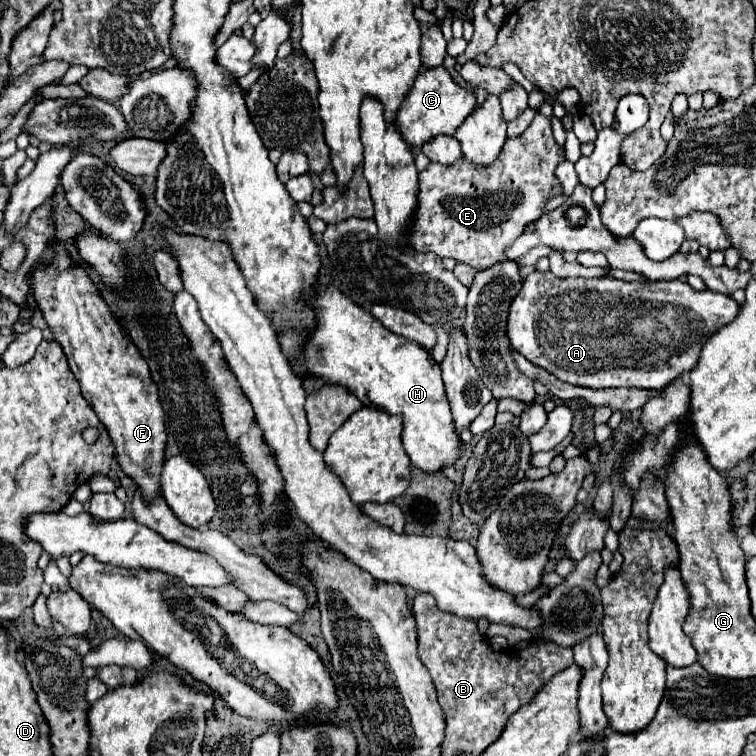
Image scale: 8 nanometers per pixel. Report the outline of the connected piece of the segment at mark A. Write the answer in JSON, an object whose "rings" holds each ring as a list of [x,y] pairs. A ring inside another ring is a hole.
{"rings":[[[533,271],[521,283],[517,297],[511,301],[507,317],[507,337],[511,347],[525,359],[553,373],[559,381],[589,389],[637,387],[663,389],[685,373],[693,371],[703,343],[721,327],[739,315],[735,299],[711,289],[695,291],[685,281],[627,283],[613,277],[559,279],[549,271]]]}

